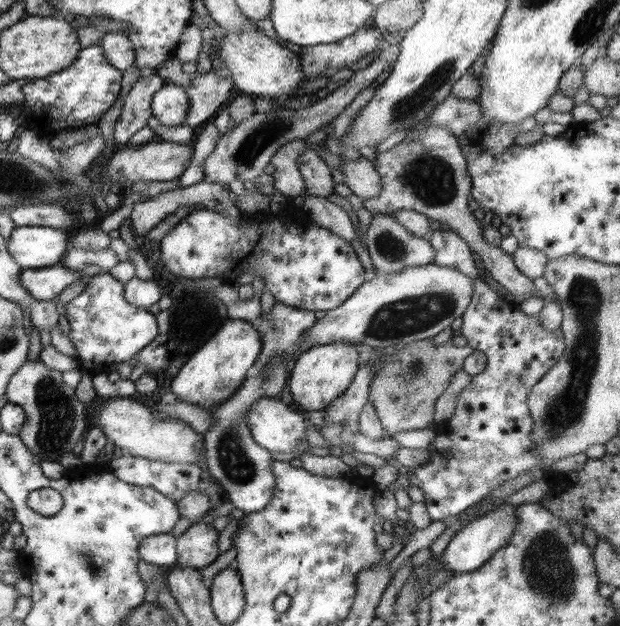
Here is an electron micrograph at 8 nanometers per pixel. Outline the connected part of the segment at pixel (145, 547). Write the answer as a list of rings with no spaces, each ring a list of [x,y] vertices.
[[[167,533],[143,538],[140,540],[138,552],[140,558],[149,564],[171,568],[178,559],[176,537]]]

